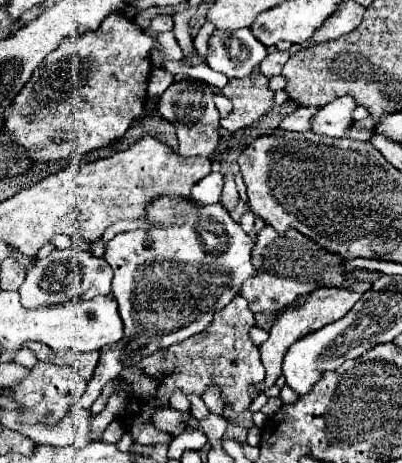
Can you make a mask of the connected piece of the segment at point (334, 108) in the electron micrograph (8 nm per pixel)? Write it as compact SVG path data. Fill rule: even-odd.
M340 96L334 102L326 104L312 122L312 132L340 138L354 126L352 114L356 110L356 100L350 96Z

